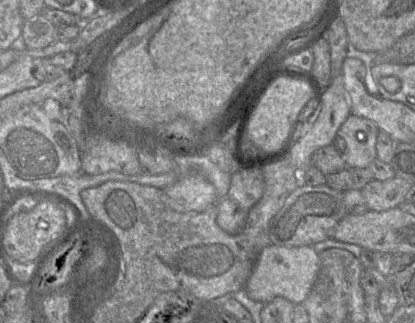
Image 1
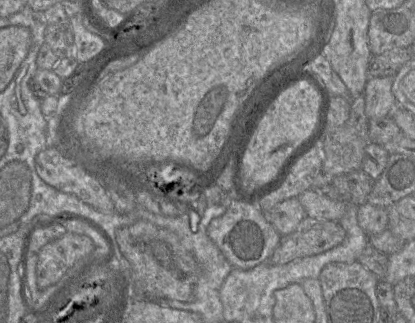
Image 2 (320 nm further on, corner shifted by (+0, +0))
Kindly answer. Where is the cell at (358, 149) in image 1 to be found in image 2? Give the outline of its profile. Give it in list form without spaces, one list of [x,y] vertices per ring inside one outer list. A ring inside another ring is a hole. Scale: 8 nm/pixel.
[[[394,76],[369,78],[365,90],[365,114],[368,119],[388,116],[395,106],[396,98],[392,93]]]

